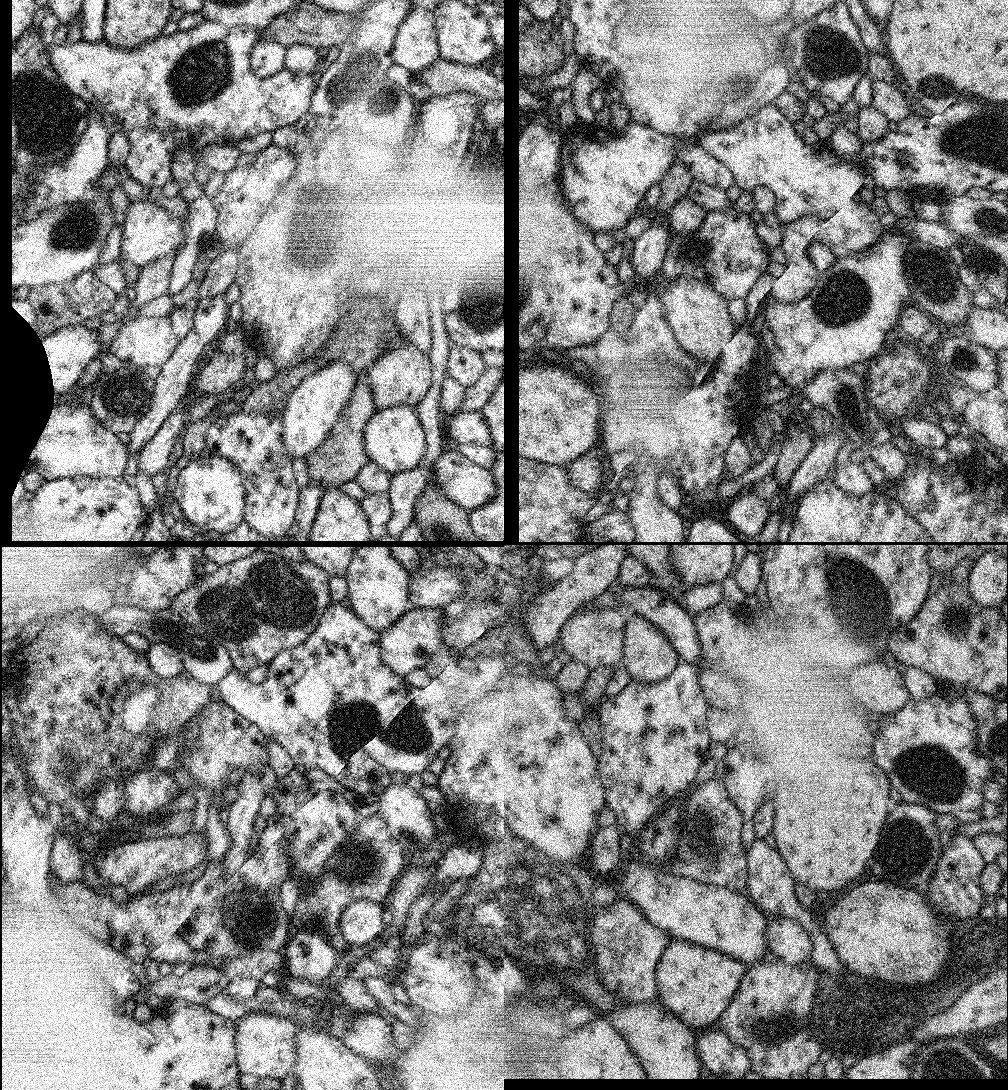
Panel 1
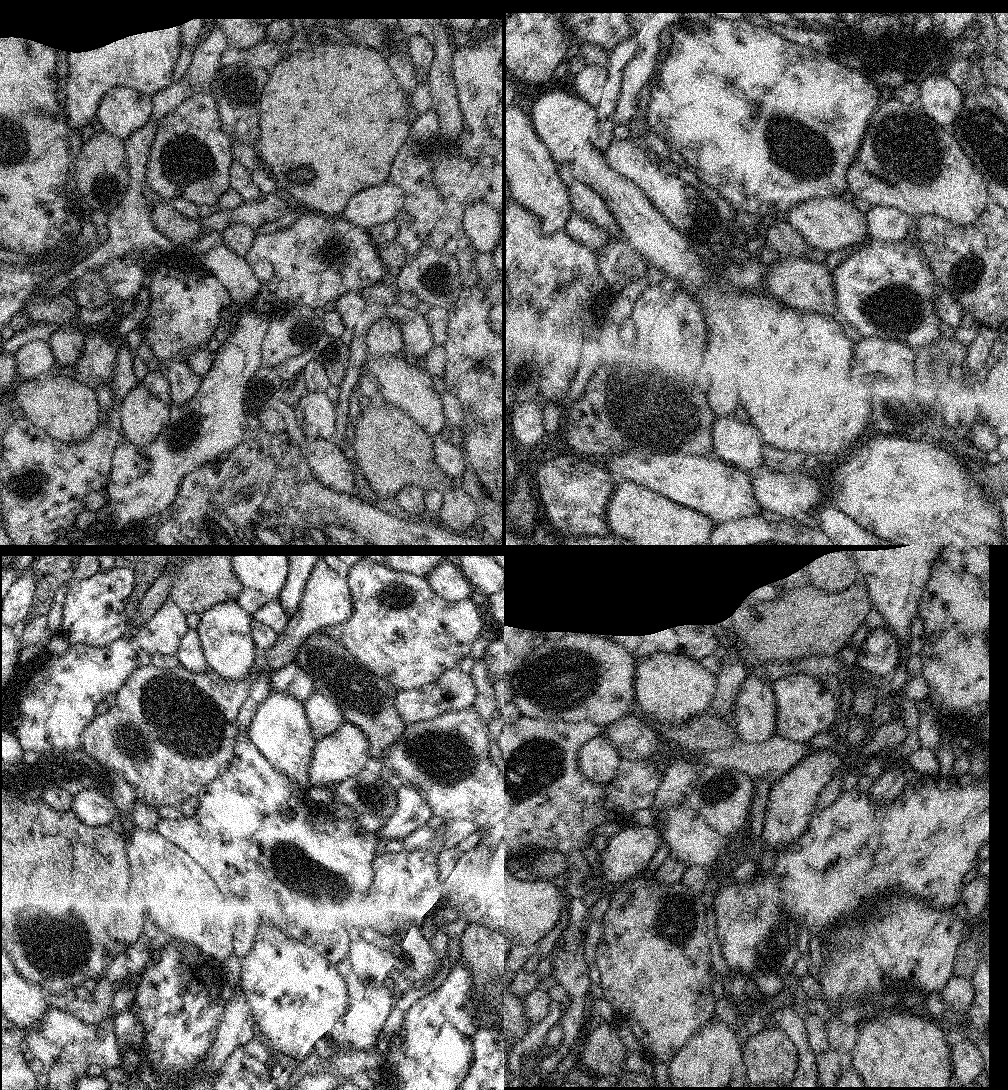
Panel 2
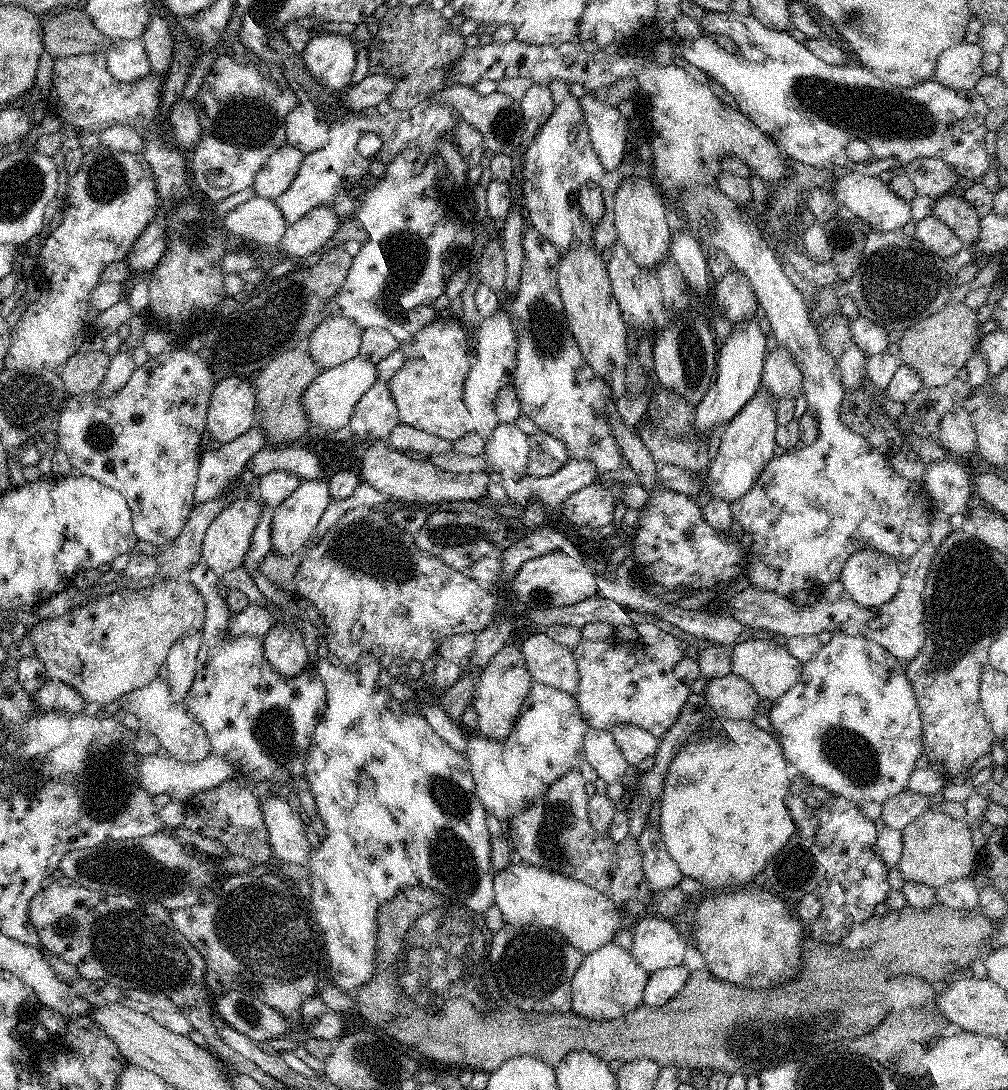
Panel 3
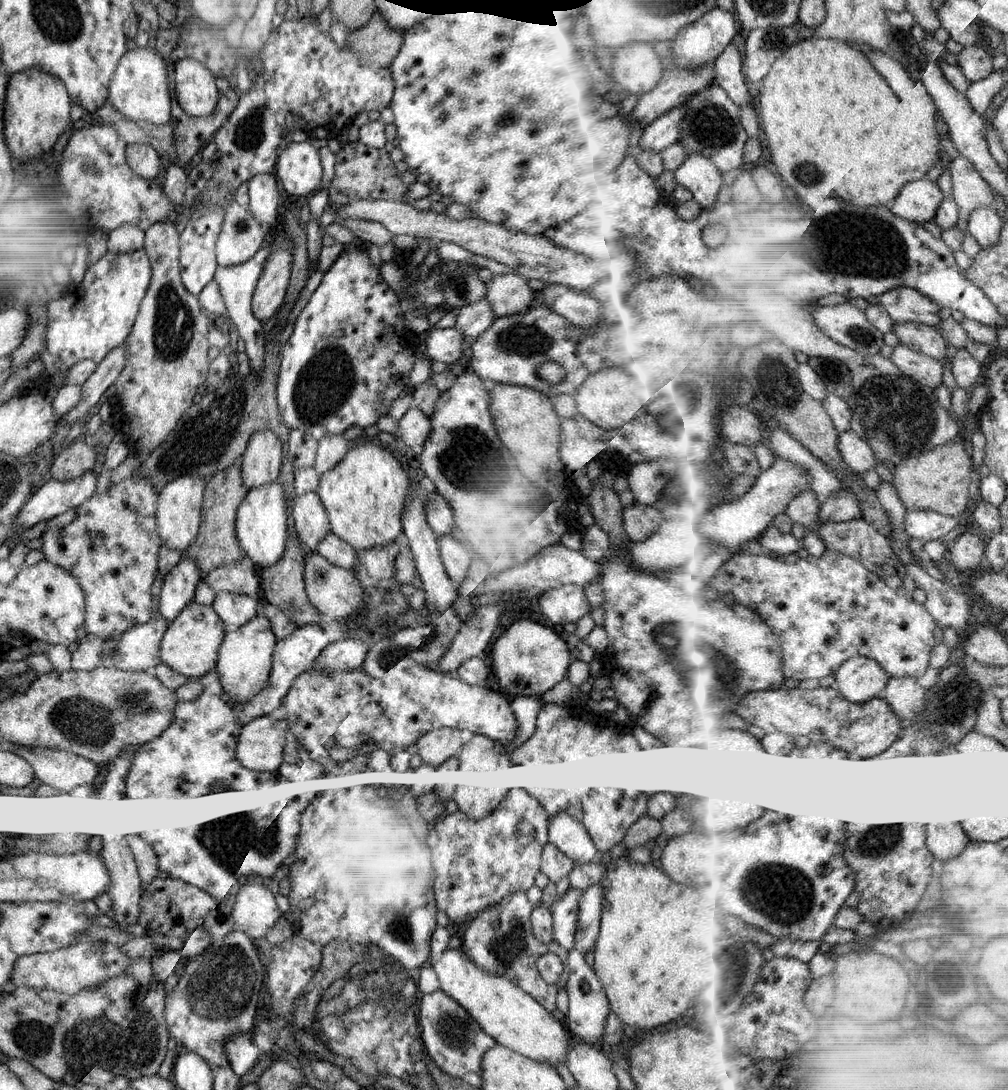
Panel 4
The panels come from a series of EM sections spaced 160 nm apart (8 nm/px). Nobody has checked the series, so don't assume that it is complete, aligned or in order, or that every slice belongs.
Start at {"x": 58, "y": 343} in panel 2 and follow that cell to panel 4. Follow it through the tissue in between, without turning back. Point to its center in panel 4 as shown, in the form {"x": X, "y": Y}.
{"x": 513, "y": 298}

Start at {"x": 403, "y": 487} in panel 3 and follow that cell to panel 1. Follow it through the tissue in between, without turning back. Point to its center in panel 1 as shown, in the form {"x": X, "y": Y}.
{"x": 470, "y": 485}

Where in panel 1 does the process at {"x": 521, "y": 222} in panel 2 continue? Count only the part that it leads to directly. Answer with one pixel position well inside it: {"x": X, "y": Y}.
{"x": 649, "y": 655}

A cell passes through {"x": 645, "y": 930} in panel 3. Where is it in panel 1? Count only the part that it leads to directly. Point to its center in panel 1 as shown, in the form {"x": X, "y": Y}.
{"x": 784, "y": 937}

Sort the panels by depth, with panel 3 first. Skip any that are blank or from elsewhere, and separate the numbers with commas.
3, 4, 1, 2

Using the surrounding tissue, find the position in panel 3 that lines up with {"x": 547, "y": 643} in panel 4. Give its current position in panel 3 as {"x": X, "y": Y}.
{"x": 572, "y": 546}

